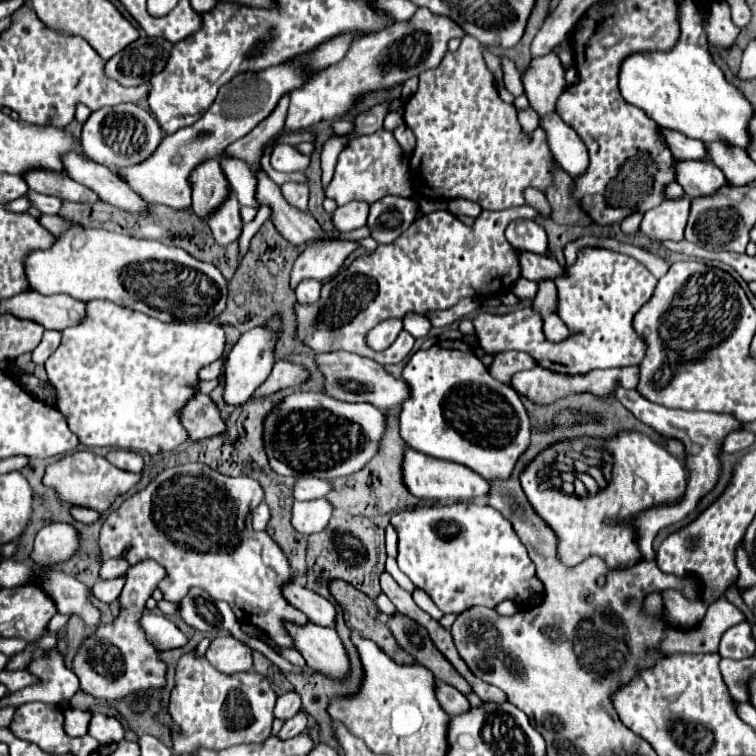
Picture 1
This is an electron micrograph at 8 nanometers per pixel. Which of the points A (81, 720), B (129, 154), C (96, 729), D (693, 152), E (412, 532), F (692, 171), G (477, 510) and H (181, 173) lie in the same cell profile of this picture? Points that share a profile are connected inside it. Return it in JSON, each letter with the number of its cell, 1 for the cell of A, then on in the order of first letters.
{"A":1,"B":2,"C":3,"D":4,"E":5,"F":6,"G":5,"H":7}

